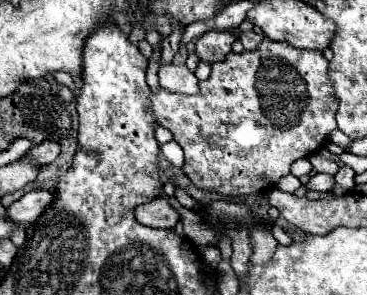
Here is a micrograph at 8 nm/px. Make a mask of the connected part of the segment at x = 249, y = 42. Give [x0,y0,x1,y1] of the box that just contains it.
[234,29,262,51]

